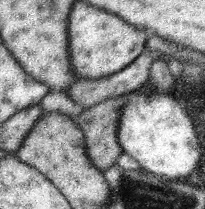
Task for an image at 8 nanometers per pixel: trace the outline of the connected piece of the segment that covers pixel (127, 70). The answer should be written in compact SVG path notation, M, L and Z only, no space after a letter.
M148 50L142 51L128 66L114 74L90 80L80 78L70 84L65 94L81 110L104 100L126 96L128 93L146 87L149 82L151 62Z

